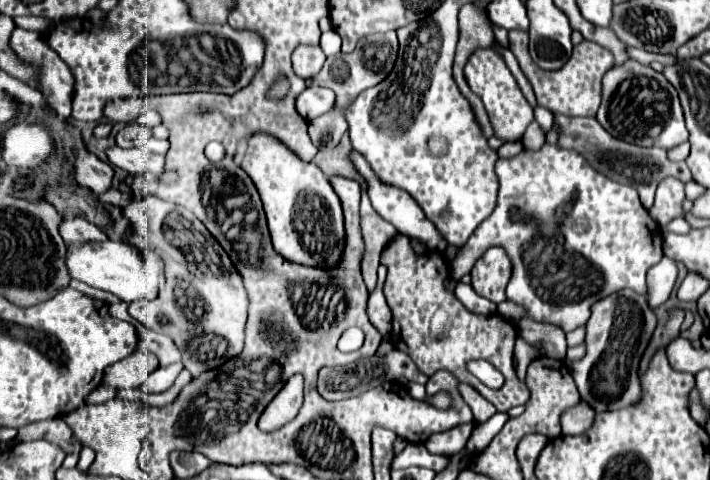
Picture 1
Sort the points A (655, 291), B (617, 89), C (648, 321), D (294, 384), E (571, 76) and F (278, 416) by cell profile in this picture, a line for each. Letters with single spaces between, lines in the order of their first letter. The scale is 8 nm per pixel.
A
B
C
D F
E

